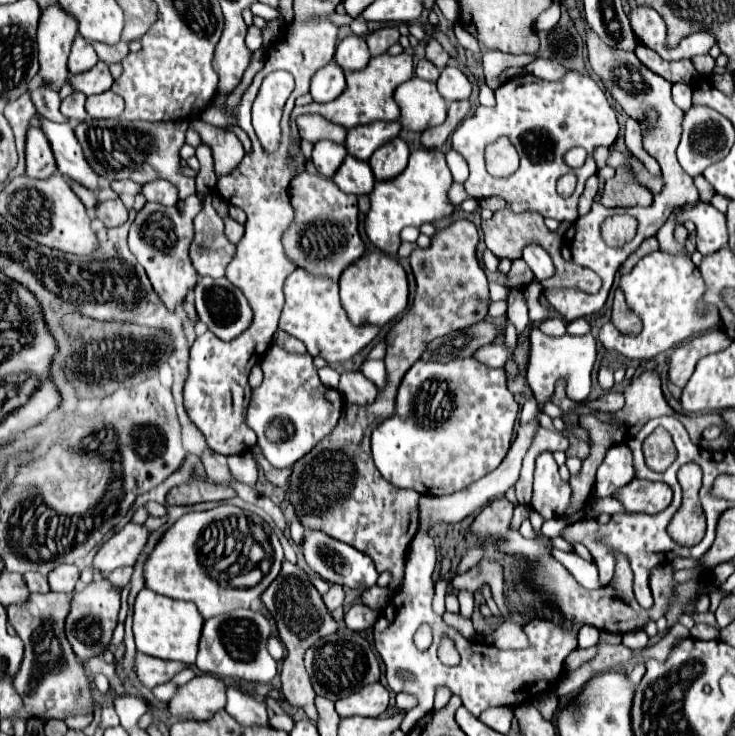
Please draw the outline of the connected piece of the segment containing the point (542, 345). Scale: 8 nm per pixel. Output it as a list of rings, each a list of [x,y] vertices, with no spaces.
[[[533,329],[529,335],[531,341],[531,359],[527,365],[527,383],[533,389],[533,395],[539,403],[539,407],[549,401],[555,385],[559,379],[567,381],[567,397],[581,403],[591,393],[591,371],[597,359],[595,349],[595,337],[591,333],[573,337],[573,335],[561,335],[561,337],[547,337],[539,329]]]

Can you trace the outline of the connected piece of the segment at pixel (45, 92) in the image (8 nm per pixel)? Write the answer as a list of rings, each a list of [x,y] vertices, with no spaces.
[[[41,83],[35,91],[31,91],[31,99],[33,99],[33,103],[35,103],[39,115],[43,115],[43,117],[47,117],[47,119],[51,119],[51,121],[67,121],[67,119],[61,115],[61,111],[59,111],[61,99],[59,99],[57,91],[55,91],[51,85]]]

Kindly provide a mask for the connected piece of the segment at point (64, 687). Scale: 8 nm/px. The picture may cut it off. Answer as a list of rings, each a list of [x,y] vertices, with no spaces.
[[[31,593],[27,601],[7,607],[9,623],[25,643],[25,655],[15,675],[15,689],[25,703],[25,719],[35,715],[63,719],[67,713],[87,713],[87,709],[91,709],[91,701],[87,701],[87,677],[83,677],[85,669],[63,631],[71,597],[73,593]]]

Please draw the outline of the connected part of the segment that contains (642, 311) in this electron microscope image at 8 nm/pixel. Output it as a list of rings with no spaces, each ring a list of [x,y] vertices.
[[[659,249],[643,257],[629,275],[623,275],[619,287],[623,289],[631,309],[641,315],[643,331],[631,337],[619,333],[613,323],[607,323],[599,331],[599,341],[607,351],[615,351],[627,359],[653,359],[657,353],[675,347],[687,337],[713,329],[719,321],[719,309],[715,305],[707,305],[701,313],[697,311],[697,303],[705,293],[705,281],[689,255],[673,255]]]

